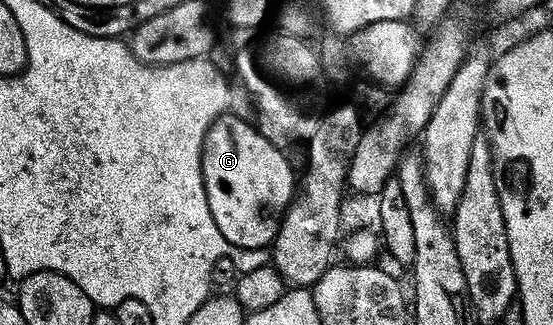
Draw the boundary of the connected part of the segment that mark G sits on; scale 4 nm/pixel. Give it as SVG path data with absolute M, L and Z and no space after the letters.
M223 115L216 118L206 132L202 148L202 178L208 195L208 207L220 235L224 235L227 246L235 249L265 249L273 242L282 225L282 217L294 199L296 192L296 170L291 167L285 152L272 144L249 120Z

